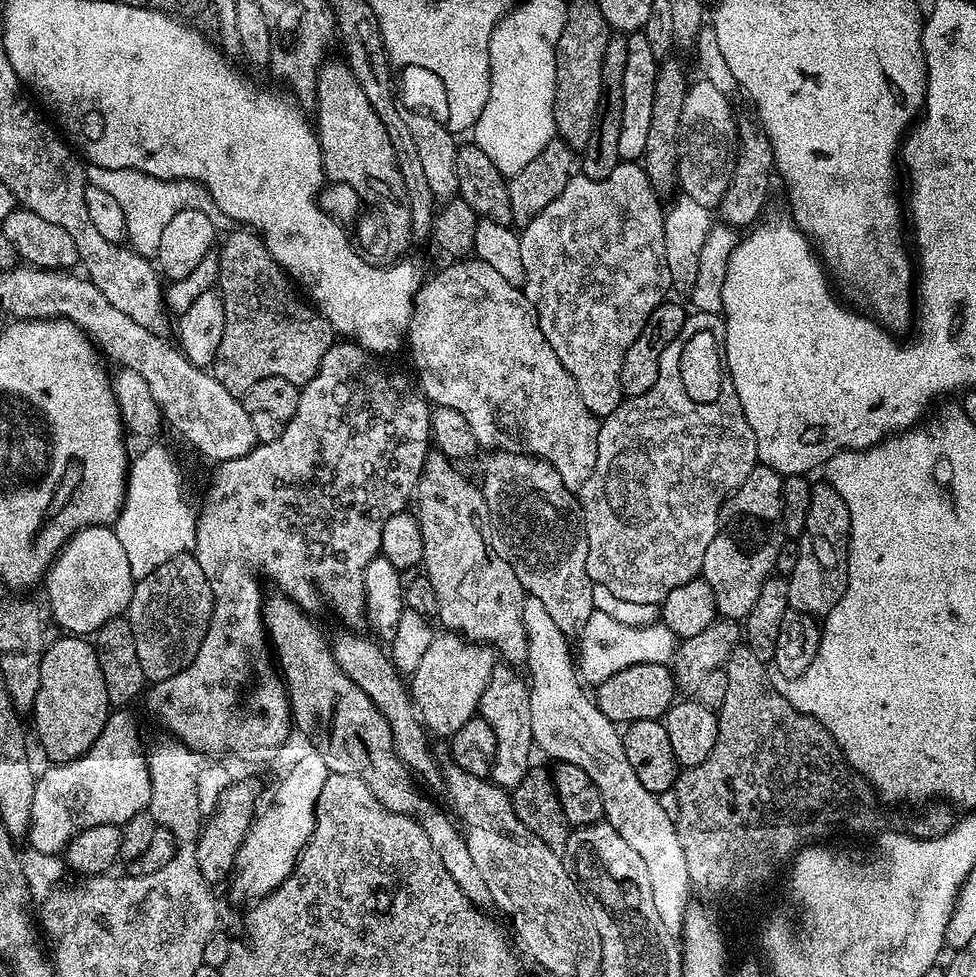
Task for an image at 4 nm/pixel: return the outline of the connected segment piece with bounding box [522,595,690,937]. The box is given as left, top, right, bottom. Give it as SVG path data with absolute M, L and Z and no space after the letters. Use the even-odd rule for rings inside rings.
M525 595L522 626L526 630L528 647L526 683L533 745L539 751L541 748L552 762L573 764L590 774L594 786L598 786L602 794L604 820L614 826L614 830L618 830L623 840L641 856L650 877L656 911L666 930L679 937L684 931L684 916L690 907L690 885L674 817L662 810L659 795L646 790L634 775L634 769L626 759L621 729L602 714L589 693L588 696L584 693L586 688L578 675L570 644L568 648L569 639L566 633L558 630L554 618L550 618L546 606L542 606L538 598Z

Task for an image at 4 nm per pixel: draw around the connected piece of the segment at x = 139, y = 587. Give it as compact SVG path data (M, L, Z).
M192 554L170 558L170 562L162 562L158 570L136 581L136 589L132 591L126 618L134 630L134 646L138 650L138 662L142 666L145 681L155 682L180 676L186 666L194 662L198 646L202 646L202 638L206 638L206 630L212 621L215 597L210 590L206 574L202 574L202 566L198 566L196 557Z

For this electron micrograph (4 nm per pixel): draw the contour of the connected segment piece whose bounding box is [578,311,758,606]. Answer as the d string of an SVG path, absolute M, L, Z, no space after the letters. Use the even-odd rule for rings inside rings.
M693 311L691 315L685 319L684 325L682 326L682 330L678 334L678 338L674 338L674 342L670 342L670 346L666 346L666 350L662 350L662 362L658 362L658 382L654 382L654 386L650 386L650 390L646 390L646 394L642 394L641 396L629 396L623 400L621 400L619 406L611 412L610 415L603 417L600 420L600 433L598 434L598 462L594 462L594 474L590 474L590 478L586 482L586 486L582 486L578 493L578 499L580 501L580 509L584 511L584 529L586 530L586 542L588 543L588 549L586 550L586 574L590 574L590 578L592 579L593 585L597 589L605 588L606 591L609 592L610 595L613 596L616 600L625 600L628 604L653 604L653 606L659 606L664 603L664 599L666 598L666 594L670 594L670 590L675 590L678 586L682 586L682 582L690 582L691 580L697 579L704 571L704 559L706 558L706 546L710 546L710 542L714 542L714 534L718 530L718 518L720 517L720 507L723 506L724 503L728 500L728 496L730 494L734 494L734 490L738 490L738 486L742 486L742 482L746 482L746 474L750 474L750 470L754 470L758 463L756 458L756 439L754 438L754 430L750 430L750 422L746 422L746 420L742 420L742 424L738 424L738 442L700 442L702 446L698 446L698 444L688 444L686 442L686 446L682 444L674 444L674 442L670 442L670 438L672 436L668 436L668 434L672 434L672 428L674 428L674 424L678 424L680 426L680 422L686 422L686 418L682 416L682 412L684 412L684 406L680 406L680 400L682 400L682 404L684 404L684 400L688 400L688 396L684 396L684 378L678 380L678 382L674 382L674 378L678 378L678 356L680 356L680 350L682 350L682 346L684 346L684 342L686 342L686 338L690 338L694 332L704 332L708 335L711 340L711 343L716 343L716 346L723 345L724 342L724 322L723 319L719 315L714 313L702 313ZM660 388L664 388L668 394L668 398L670 398L670 426L662 426L662 404L660 404L660 400L664 400L666 402L666 398L660 398Z

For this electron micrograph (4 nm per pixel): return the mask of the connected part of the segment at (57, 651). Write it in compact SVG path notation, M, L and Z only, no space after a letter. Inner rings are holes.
M71 634L61 635L61 640L56 640L47 645L44 649L44 657L41 660L41 688L37 692L37 700L34 702L30 711L30 716L36 719L36 736L40 739L40 744L44 747L44 752L49 756L49 761L57 764L65 764L70 760L77 760L79 756L86 754L90 750L90 746L98 738L98 734L102 734L104 724L110 715L110 705L108 695L106 694L106 682L102 674L102 666L98 666L98 658L96 657L95 647L87 639Z

